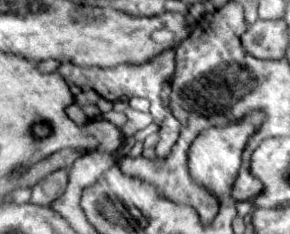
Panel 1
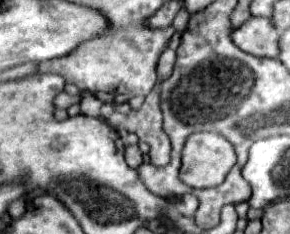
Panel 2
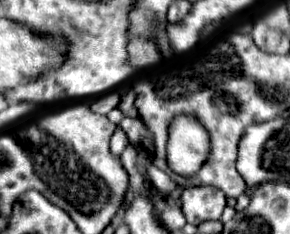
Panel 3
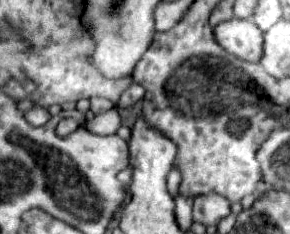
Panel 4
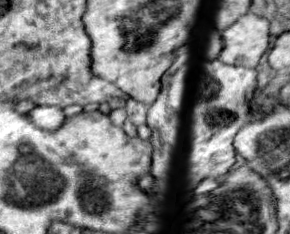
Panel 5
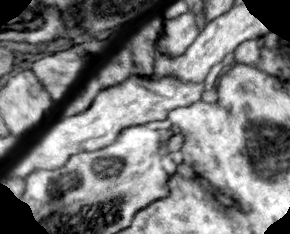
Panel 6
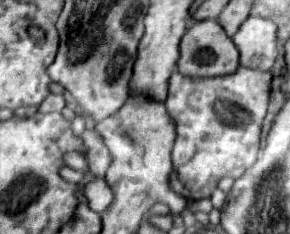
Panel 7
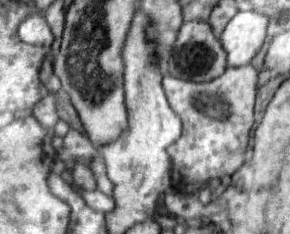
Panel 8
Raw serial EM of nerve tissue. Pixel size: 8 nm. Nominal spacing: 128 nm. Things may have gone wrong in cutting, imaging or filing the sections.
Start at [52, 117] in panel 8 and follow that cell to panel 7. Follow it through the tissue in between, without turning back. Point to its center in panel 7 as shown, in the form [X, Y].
[55, 103]

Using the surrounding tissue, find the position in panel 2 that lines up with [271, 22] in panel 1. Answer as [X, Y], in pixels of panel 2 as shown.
[271, 20]

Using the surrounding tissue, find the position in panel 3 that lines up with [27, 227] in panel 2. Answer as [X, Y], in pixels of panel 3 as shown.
[20, 216]

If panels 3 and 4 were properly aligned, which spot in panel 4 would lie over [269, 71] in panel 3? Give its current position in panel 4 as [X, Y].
[284, 93]

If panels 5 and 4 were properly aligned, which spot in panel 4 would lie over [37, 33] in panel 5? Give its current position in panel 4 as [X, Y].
[21, 31]

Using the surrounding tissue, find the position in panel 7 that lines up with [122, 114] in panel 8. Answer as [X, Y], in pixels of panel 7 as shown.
[118, 111]

